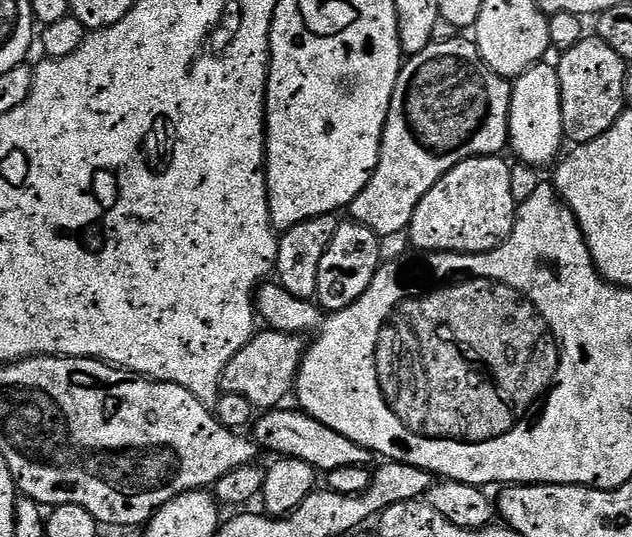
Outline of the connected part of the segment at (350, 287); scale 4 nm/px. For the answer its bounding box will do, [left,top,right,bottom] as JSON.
[315,219,383,311]

